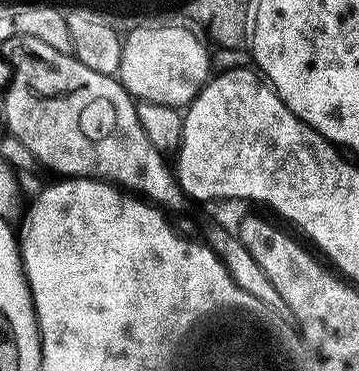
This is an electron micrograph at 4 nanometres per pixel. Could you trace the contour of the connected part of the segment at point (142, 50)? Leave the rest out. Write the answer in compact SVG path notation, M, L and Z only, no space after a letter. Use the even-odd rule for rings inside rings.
M138 28L125 32L122 60L117 78L130 96L138 101L156 101L185 108L202 92L212 75L210 55L201 38L191 28Z

